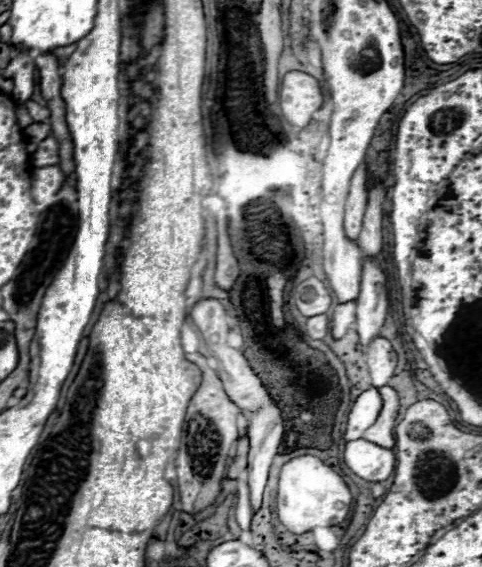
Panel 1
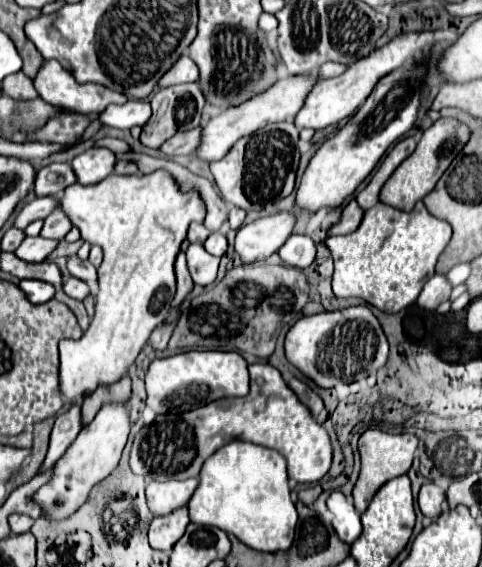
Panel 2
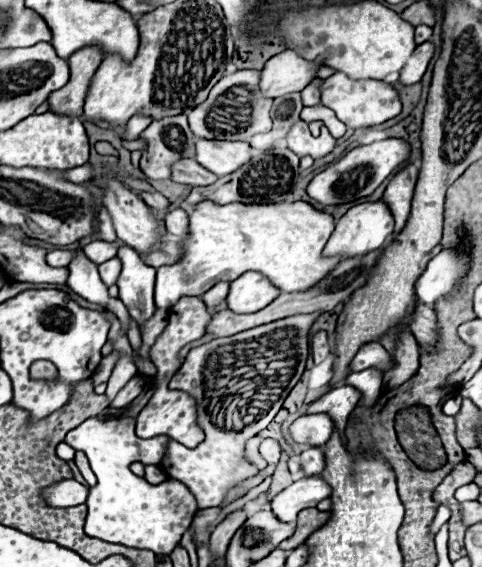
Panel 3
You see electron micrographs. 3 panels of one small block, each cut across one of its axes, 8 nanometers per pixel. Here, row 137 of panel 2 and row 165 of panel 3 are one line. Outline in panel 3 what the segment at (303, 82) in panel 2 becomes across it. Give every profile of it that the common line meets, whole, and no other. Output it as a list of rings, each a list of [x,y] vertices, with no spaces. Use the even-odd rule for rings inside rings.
[[[196,140],[196,160],[216,176],[226,176],[236,172],[236,168],[248,164],[252,160],[250,146],[246,142],[240,144],[224,144],[220,140]]]

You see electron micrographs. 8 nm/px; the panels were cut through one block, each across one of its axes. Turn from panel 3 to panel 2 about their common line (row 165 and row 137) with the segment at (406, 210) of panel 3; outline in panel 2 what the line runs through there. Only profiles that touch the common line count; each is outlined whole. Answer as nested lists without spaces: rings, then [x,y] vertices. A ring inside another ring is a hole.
[[[412,136],[400,140],[386,154],[384,162],[378,166],[368,186],[356,196],[356,202],[362,210],[368,210],[372,206],[364,214],[358,230],[346,236],[332,236],[326,240],[326,246],[334,258],[332,290],[338,298],[362,298],[376,308],[394,314],[414,304],[422,286],[434,274],[436,260],[452,238],[450,224],[434,218],[422,202],[418,202],[410,214],[386,204],[376,206],[384,182],[402,164],[402,160],[406,160],[414,152],[414,148],[416,142]]]

